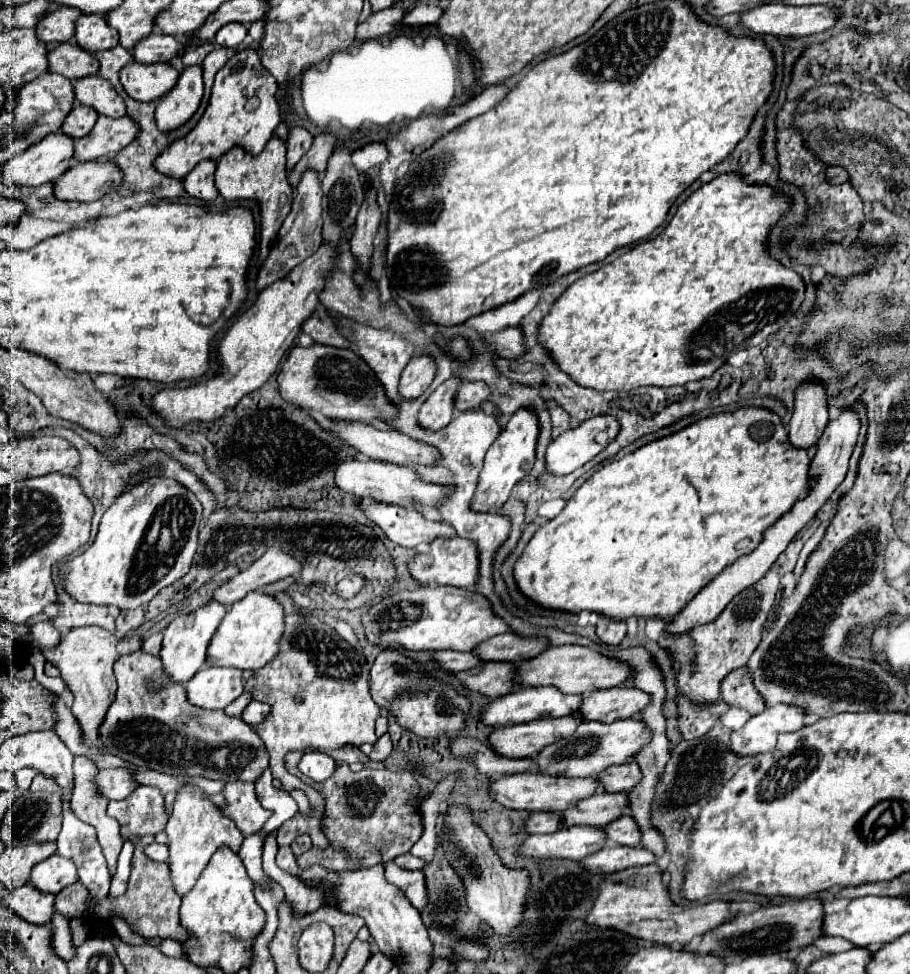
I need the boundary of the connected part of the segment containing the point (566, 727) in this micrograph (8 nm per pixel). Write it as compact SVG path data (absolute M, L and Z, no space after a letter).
M577 716L545 718L527 724L499 726L487 736L487 744L505 758L531 758L547 744L553 744L565 736L571 736L581 724Z

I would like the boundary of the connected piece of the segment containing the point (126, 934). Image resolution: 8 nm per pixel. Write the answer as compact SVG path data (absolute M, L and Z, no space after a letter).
M111 916L111 925L115 929L116 933L120 938L131 945L151 945L155 947L160 947L163 938L146 938L137 933L133 933L130 927L126 924L124 920L116 916Z

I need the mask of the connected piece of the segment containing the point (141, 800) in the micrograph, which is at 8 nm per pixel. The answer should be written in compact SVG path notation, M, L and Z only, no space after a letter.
M137 786L127 800L109 802L107 814L121 824L121 834L159 834L165 830L169 810L165 808L165 794L153 786Z

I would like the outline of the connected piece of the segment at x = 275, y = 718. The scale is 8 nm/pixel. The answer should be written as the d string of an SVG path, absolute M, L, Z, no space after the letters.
M293 612L293 614L285 616L285 632L281 634L279 654L275 656L275 662L269 662L269 664L265 664L265 668L255 672L255 682L253 682L253 688L251 688L251 698L271 706L269 716L261 724L255 726L255 732L261 736L261 740L265 742L265 746L267 746L267 750L271 754L269 766L271 766L273 776L277 780L281 780L281 790L285 790L285 792L303 790L307 794L307 798L309 798L309 804L311 804L311 812L309 814L297 814L295 818L291 818L289 822L285 822L277 830L277 844L279 846L289 846L295 840L295 836L309 834L315 846L325 848L327 846L327 838L319 830L319 816L325 810L325 798L321 794L317 794L313 788L309 788L305 784L299 784L299 780L295 776L289 776L289 772L283 766L283 756L289 750L301 750L301 752L309 752L309 750L335 750L335 748L341 748L345 744L361 746L363 742L369 742L369 744L377 742L375 720L381 716L381 708L369 696L367 660L357 650L357 646L345 642L331 626L319 622L311 614L301 616L301 614Z

